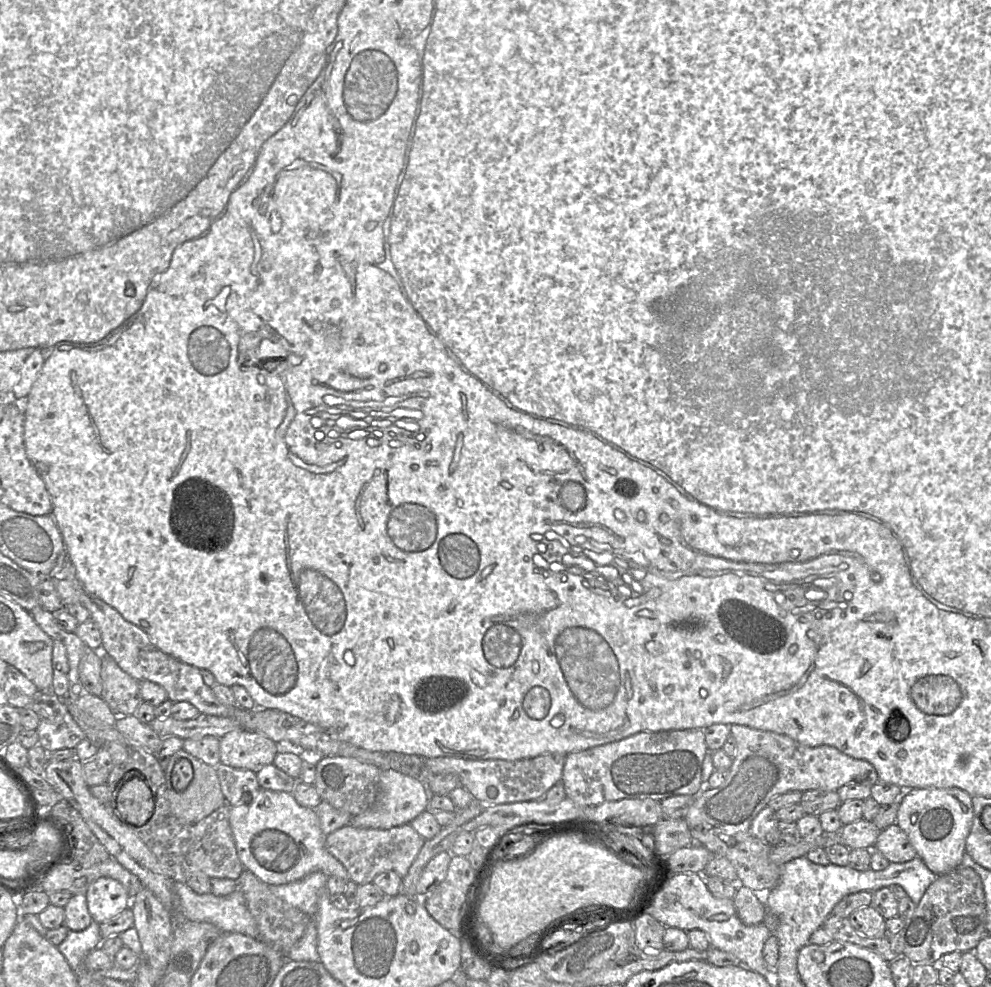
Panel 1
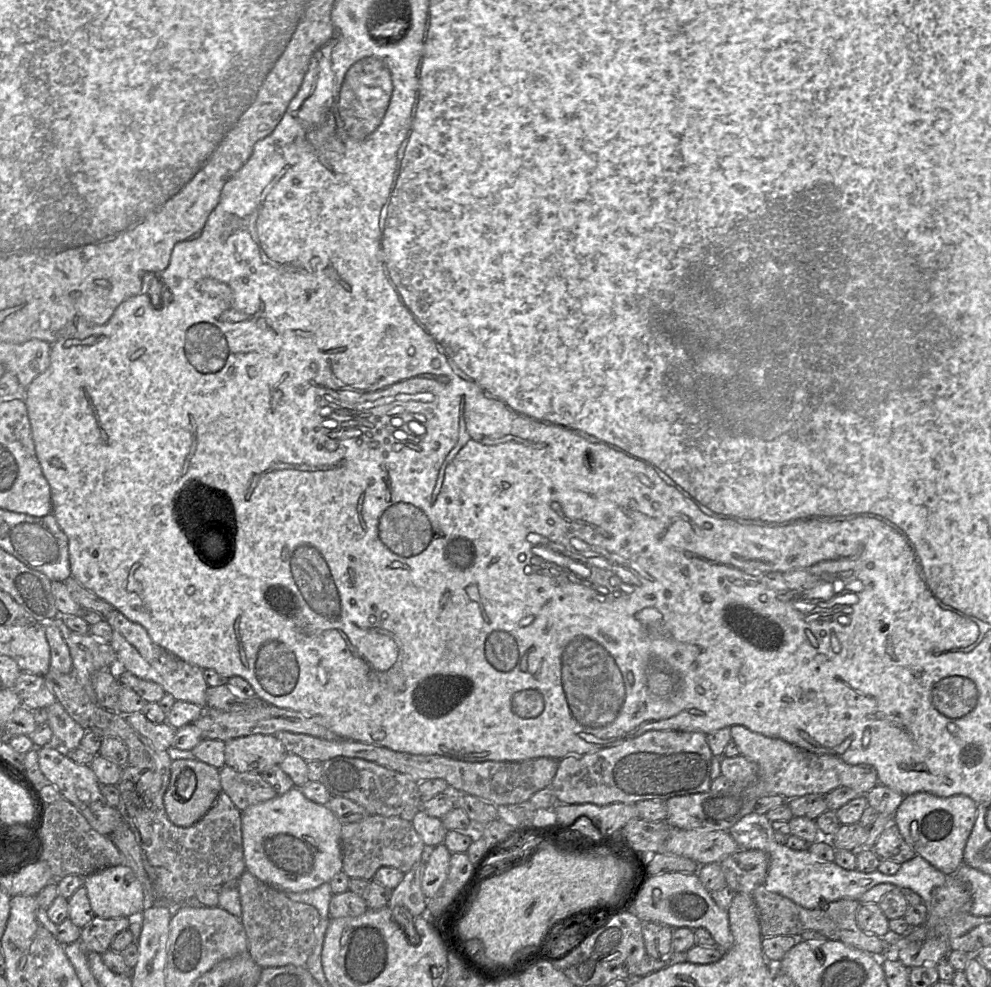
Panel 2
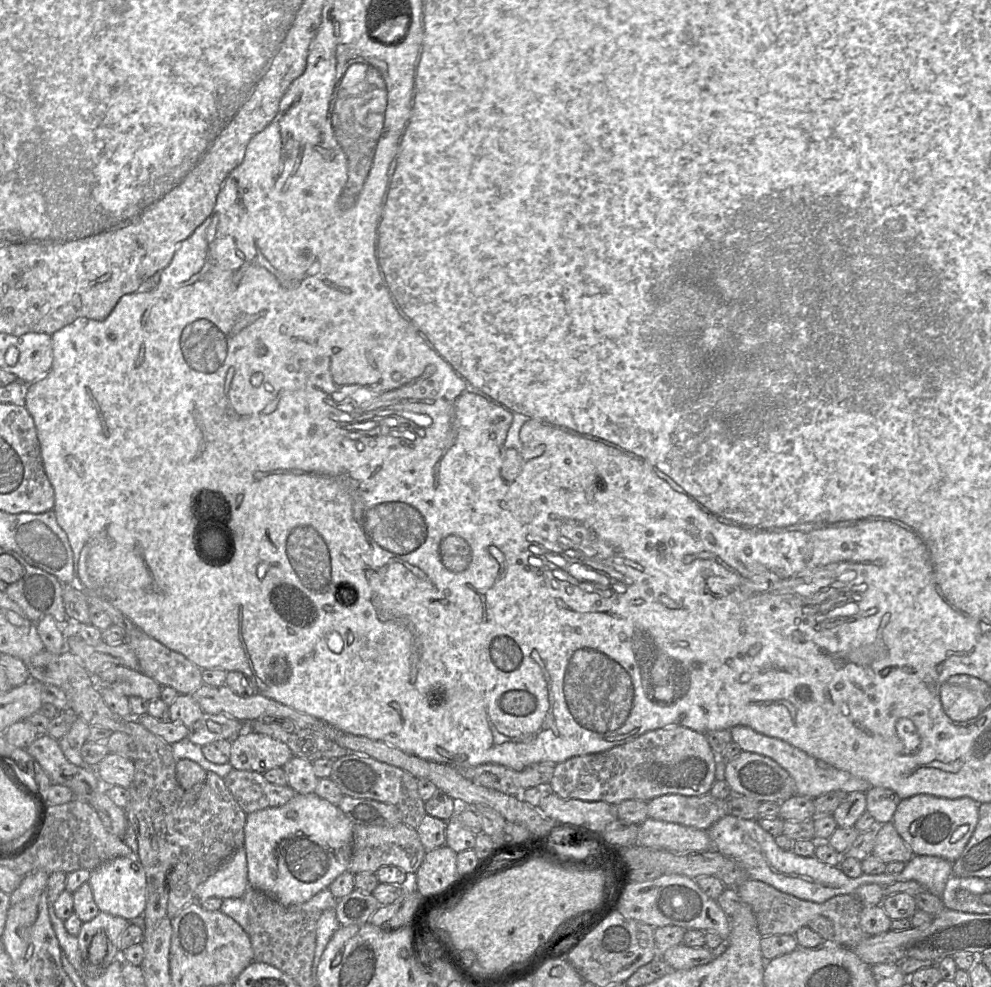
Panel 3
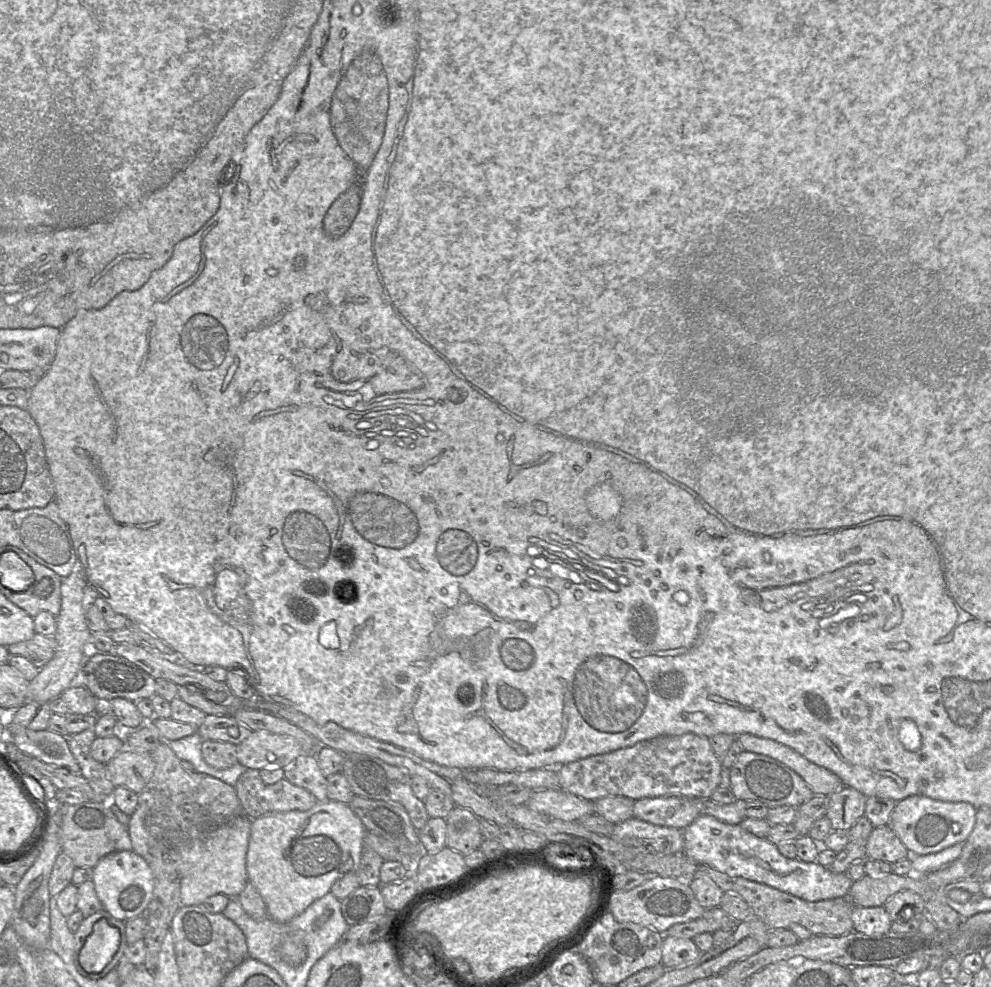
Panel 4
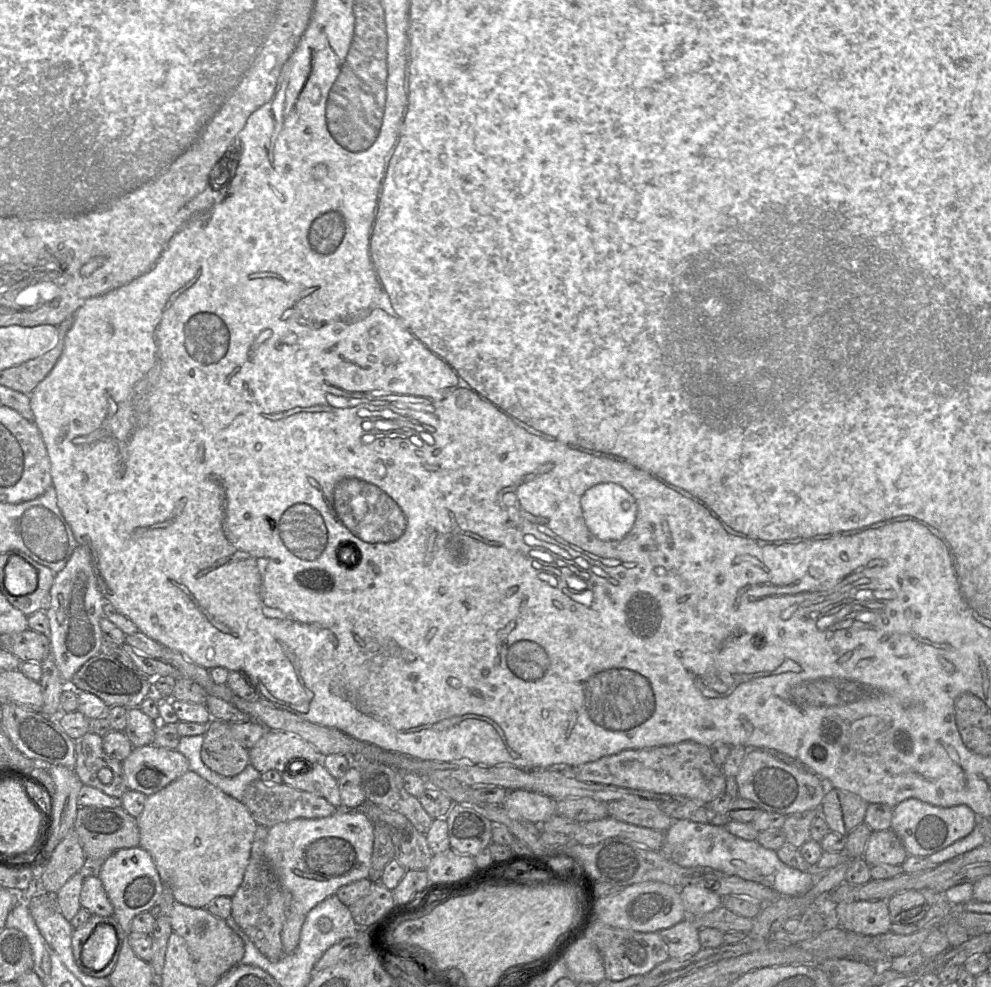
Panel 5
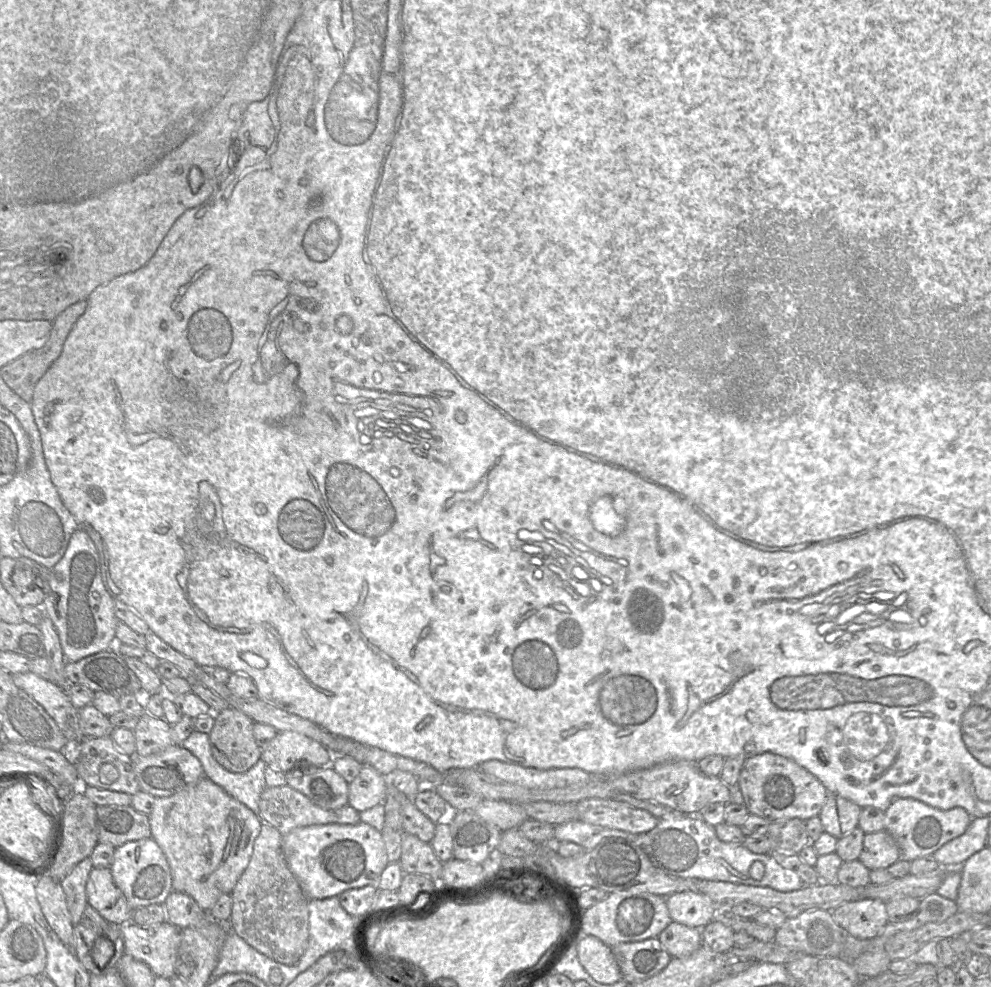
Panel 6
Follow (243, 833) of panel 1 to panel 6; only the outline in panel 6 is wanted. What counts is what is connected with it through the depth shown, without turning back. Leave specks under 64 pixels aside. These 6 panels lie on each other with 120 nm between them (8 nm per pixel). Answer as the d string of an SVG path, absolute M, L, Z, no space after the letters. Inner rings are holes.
M364 822L355 825L331 823L295 828L283 835L281 846L289 869L309 900L339 896L346 890L368 885L377 887L380 876L389 863L381 832Z

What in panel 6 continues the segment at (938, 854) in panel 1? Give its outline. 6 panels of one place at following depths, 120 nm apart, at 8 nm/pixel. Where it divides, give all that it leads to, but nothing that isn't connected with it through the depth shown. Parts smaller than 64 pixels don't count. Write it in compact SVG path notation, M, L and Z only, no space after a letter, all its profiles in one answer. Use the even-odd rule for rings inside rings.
M902 798L892 802L884 812L884 830L895 838L902 853L901 858L911 862L933 854L945 843L963 834L972 819L961 807L938 810L919 800Z

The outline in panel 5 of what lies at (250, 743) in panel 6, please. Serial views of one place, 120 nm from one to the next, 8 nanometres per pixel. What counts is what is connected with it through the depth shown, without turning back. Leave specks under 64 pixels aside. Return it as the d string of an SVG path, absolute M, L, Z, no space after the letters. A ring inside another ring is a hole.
M216 719L208 723L201 759L212 771L225 777L238 775L250 763L249 750L234 738L230 723Z

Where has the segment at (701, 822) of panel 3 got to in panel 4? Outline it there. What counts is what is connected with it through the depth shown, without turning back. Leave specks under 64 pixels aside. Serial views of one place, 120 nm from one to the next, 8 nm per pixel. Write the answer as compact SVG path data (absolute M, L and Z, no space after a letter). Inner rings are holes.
M662 796L655 798L638 799L634 802L633 817L659 826L685 829L699 815L701 815L693 799L695 798L676 796Z

